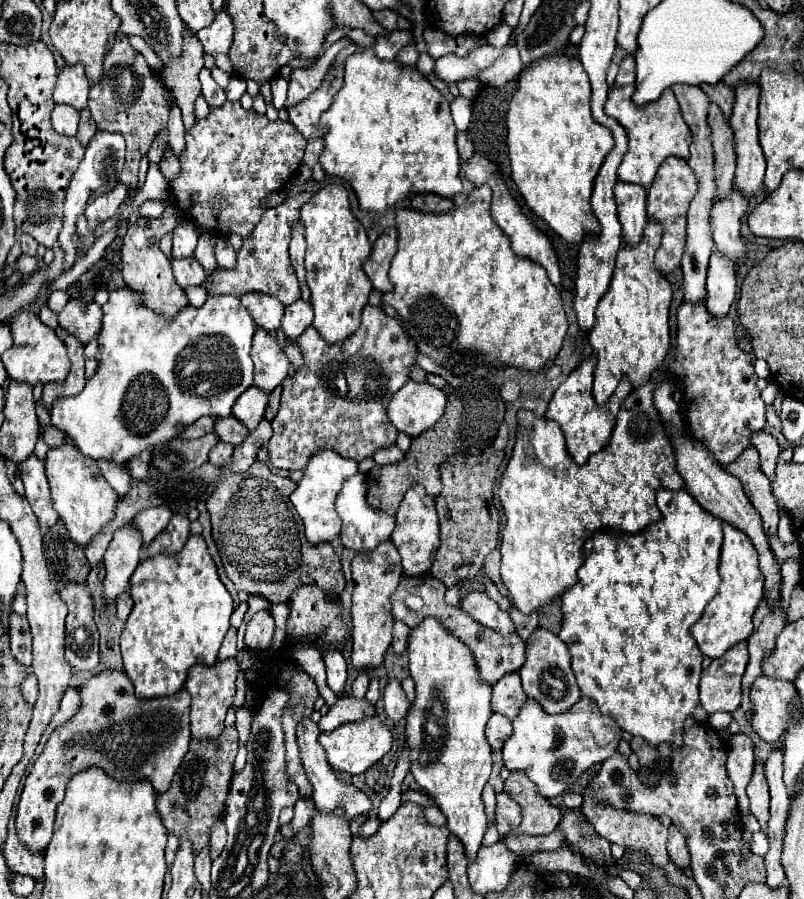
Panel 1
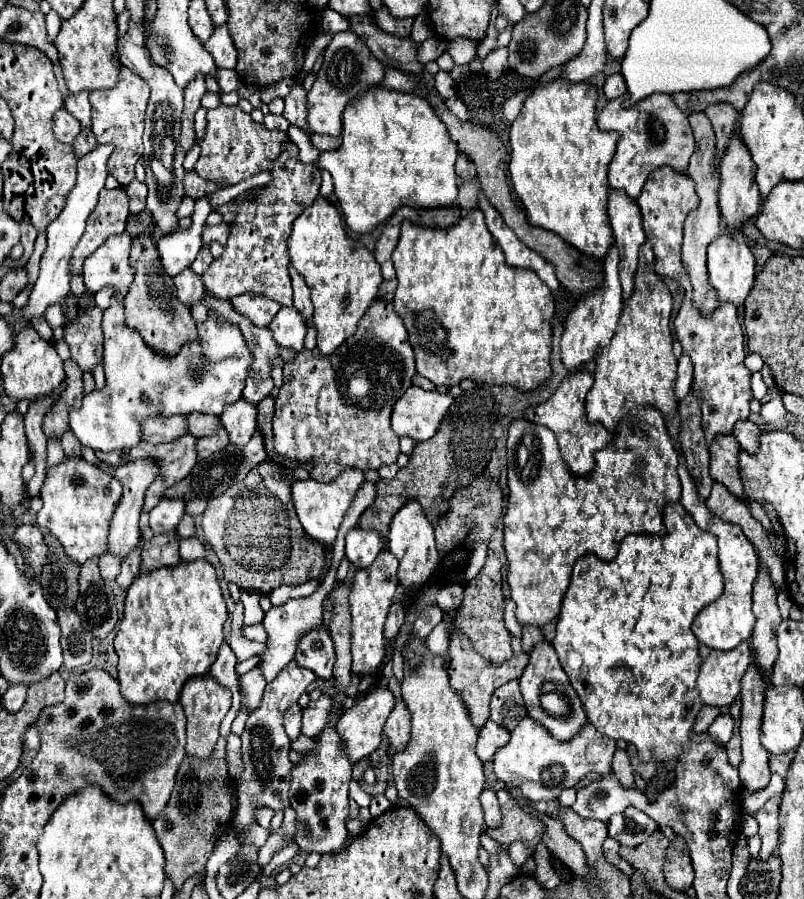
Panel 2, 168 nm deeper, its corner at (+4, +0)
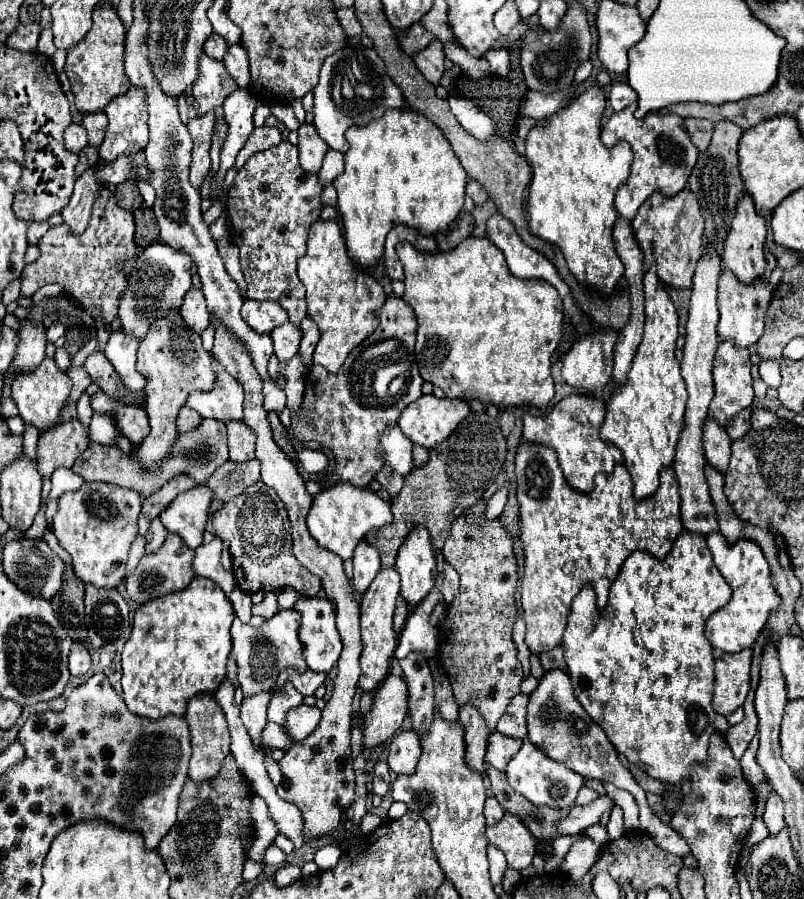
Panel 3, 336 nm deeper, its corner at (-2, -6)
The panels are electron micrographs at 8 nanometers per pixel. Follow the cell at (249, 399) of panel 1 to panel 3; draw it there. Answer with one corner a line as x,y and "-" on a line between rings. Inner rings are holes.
241,421
227,423
227,445
231,461
245,463
255,459
255,435

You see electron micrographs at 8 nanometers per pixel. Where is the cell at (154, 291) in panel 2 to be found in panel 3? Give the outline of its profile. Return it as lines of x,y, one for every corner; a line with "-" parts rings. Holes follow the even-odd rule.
171,313
167,319
157,319
145,339
139,343
137,351
137,371
147,379
147,415
149,418
149,437
139,447
139,463
157,465
169,453
173,439
179,435
175,427
175,417
181,405
185,405
189,393
213,389
217,375
211,367
211,355
201,347
201,337
185,327
179,313

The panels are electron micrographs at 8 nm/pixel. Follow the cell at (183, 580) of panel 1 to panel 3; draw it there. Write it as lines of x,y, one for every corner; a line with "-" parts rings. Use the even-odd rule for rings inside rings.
195,577
189,587
179,593
153,599
135,611
133,631
121,653
123,665
123,699
131,713
145,719
159,719
165,715
185,715
185,705
197,693
215,693
225,681
225,665
231,653
229,629
235,619
233,605
217,583
205,577

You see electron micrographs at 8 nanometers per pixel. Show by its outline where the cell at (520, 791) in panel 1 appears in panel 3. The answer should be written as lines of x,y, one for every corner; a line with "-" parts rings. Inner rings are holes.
505,813
505,817
493,825
487,827
487,839
491,845
499,847
511,869
525,869
531,865
531,859
535,857
535,837
531,831
511,813

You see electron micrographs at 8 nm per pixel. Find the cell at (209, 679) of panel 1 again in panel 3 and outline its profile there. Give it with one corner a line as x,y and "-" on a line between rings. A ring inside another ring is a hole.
195,695
187,703
185,719
189,723
191,749
193,749
193,755
191,755
191,761
189,761
189,777
195,783
217,777
219,769
221,769
221,761
229,753
229,731
227,731
225,715
221,713
221,709
219,709
217,701
213,699
213,695

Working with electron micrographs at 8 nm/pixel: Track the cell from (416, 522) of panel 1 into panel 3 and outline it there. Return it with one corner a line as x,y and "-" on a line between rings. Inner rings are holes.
415,527
399,547
395,571
401,577
401,597
407,605
419,605
439,575
435,551
425,527

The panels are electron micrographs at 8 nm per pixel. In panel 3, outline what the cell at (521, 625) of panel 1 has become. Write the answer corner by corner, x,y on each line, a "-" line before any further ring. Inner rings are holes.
555,647
553,651
547,651
547,653
539,655
539,657
541,657
541,665
543,665
545,671
549,671
549,669
565,671
567,669
565,659
563,659
563,647

